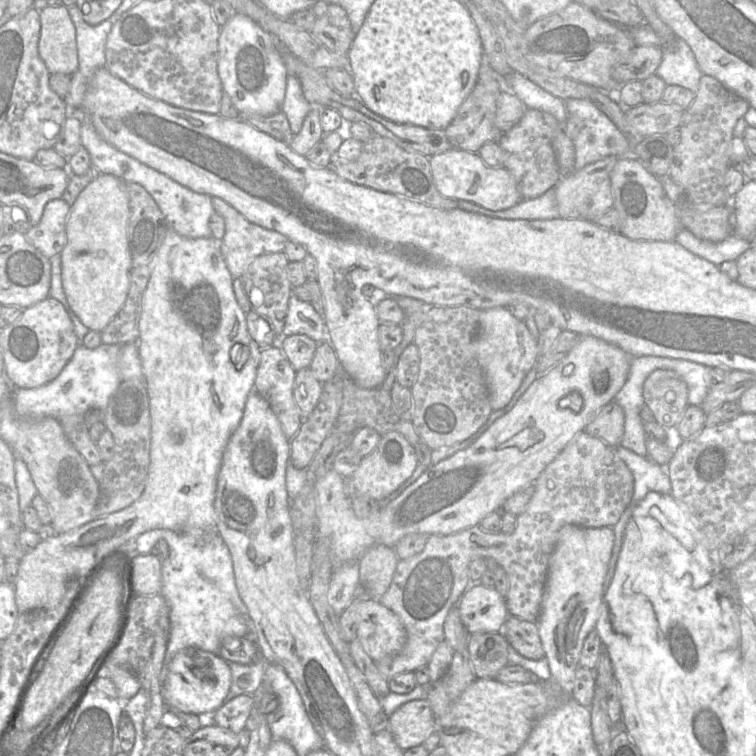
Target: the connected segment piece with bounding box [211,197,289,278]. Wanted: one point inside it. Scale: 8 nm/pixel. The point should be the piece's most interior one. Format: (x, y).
(243, 241)

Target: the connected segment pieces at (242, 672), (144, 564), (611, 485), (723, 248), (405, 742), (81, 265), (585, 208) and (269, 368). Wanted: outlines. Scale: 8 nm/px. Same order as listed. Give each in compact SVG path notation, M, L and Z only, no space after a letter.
M263 657L249 665L230 663L232 681L226 701L243 694L253 694L262 684L270 664Z
M151 554L132 557L132 581L136 595L159 595L162 591L162 566Z
M584 430L546 466L534 481L534 486L535 491L531 499L523 512L517 516L517 525L513 533L488 532L477 525L451 535L433 534L427 537L422 552L398 561L391 584L378 601L400 618L407 633L407 640L402 650L394 657L375 661L379 672L386 679L390 680L405 672L415 672L428 665L437 646L445 640L444 621L448 612L458 605L462 595L472 583L469 578L469 565L474 559L493 558L506 572L509 582L506 595L509 615L537 622L548 574L548 563L560 529L566 524L588 528L613 527L631 502L634 478L625 462L617 455L615 447L609 446Z
M685 228L679 230L674 241L717 266L726 261L736 261L753 244L752 241L742 239L735 234L720 242L705 241Z
M427 699L402 704L388 716L389 731L404 751L420 746L435 732L435 716Z
M99 174L79 194L66 222L67 243L60 253L62 286L67 301L89 329L102 332L123 306L130 287L131 254L128 243L130 216L127 183L111 174Z
M611 155L588 164L579 171L562 175L555 185L559 218L594 221L609 209L613 208L614 199L610 176L618 159L619 157Z
M271 346L261 351L255 392L268 402L289 440L302 424L301 412L293 396L296 373L281 348Z

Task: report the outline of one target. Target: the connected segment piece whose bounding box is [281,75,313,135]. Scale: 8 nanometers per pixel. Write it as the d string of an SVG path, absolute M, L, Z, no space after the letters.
M288 75L281 111L287 117L293 135L301 130L303 121L312 108L303 95L298 79L295 76Z

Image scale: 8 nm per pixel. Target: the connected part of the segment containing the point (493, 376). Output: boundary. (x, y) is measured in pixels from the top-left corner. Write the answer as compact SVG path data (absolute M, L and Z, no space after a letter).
M494 307L480 310L474 352L484 373L490 406L497 411L507 406L534 367L538 358L538 342L524 321L516 319L507 308Z

